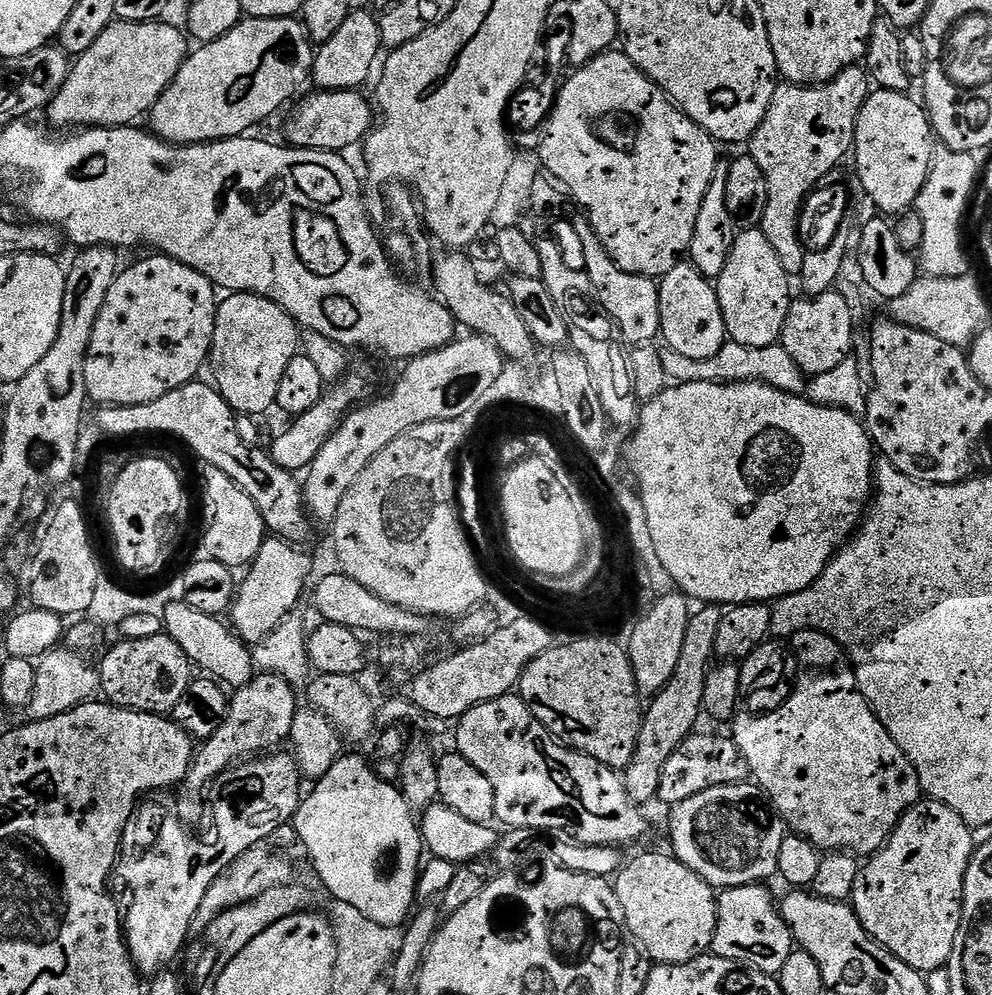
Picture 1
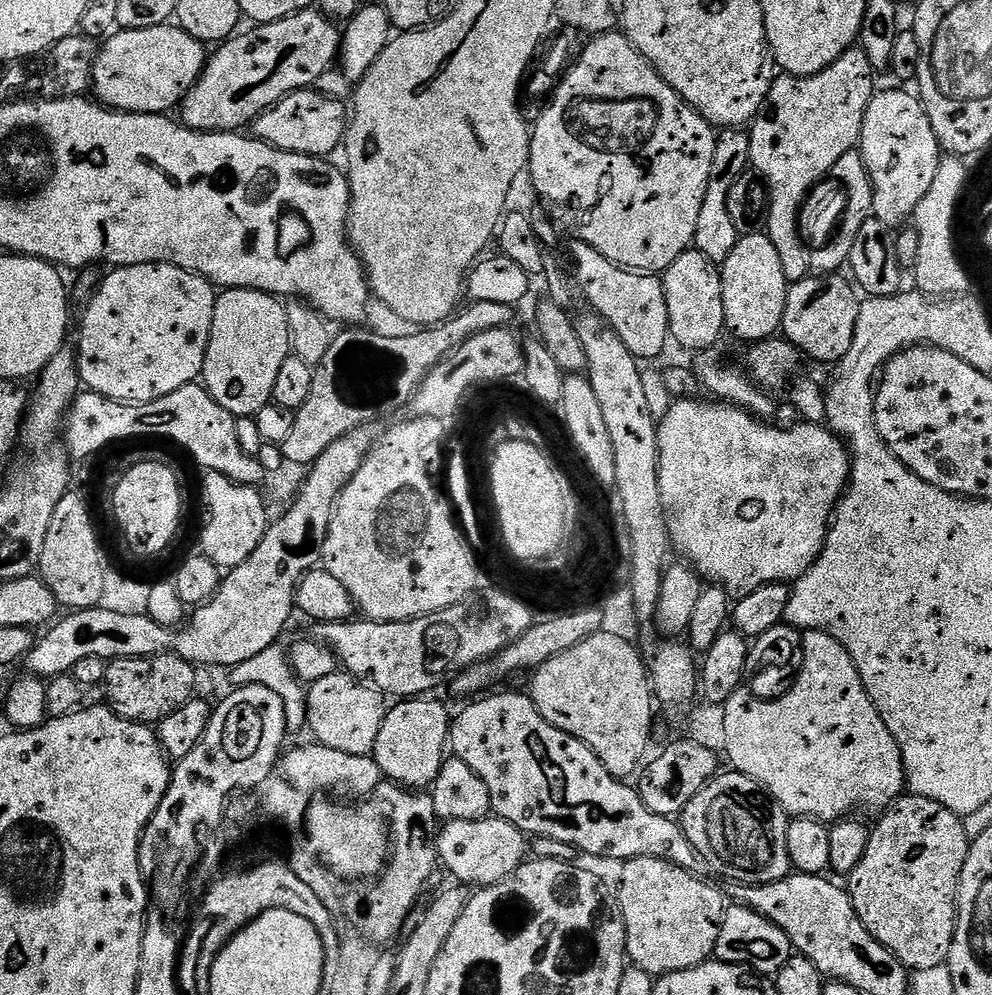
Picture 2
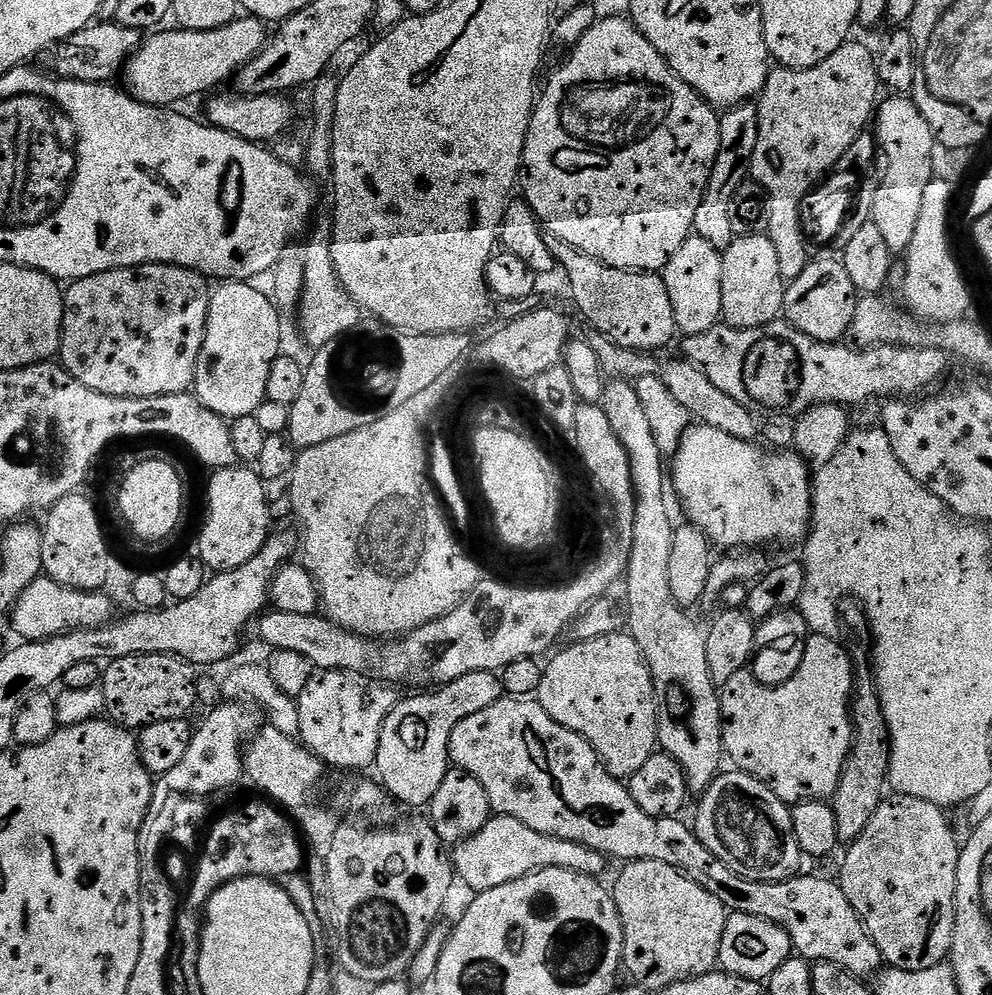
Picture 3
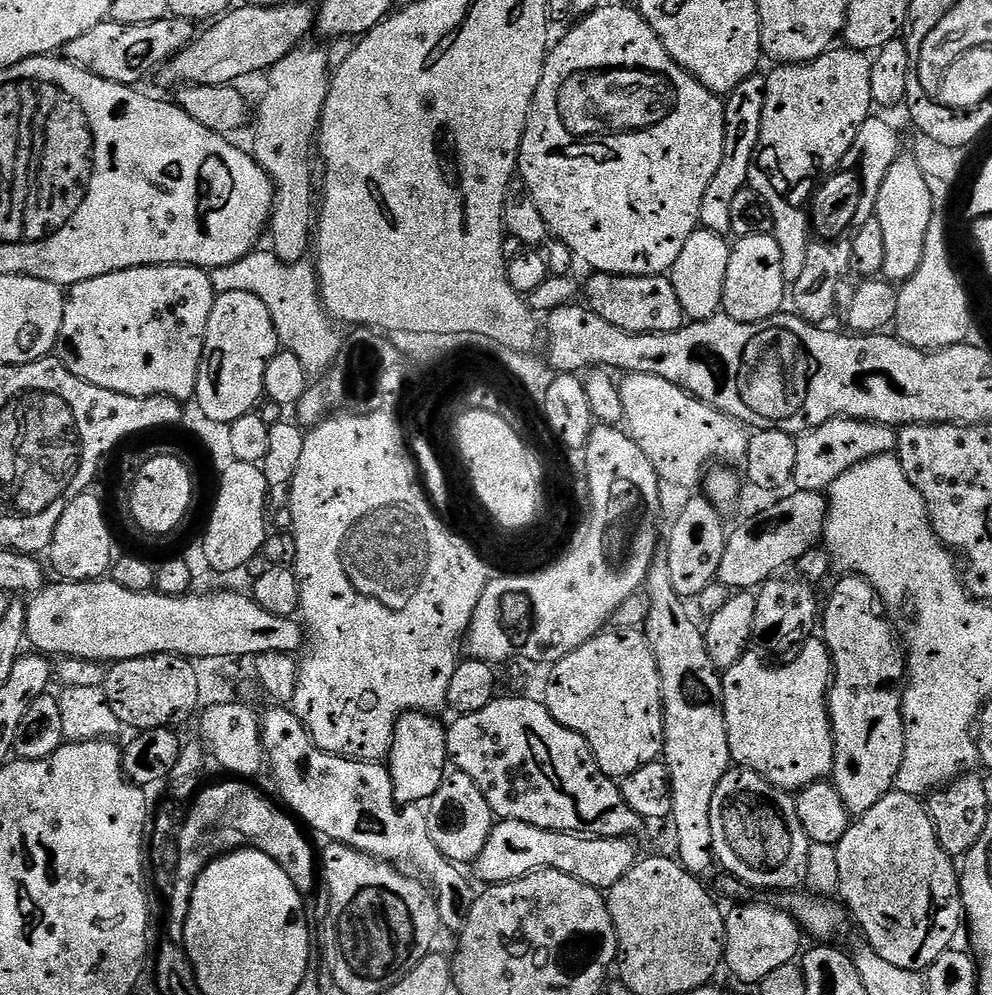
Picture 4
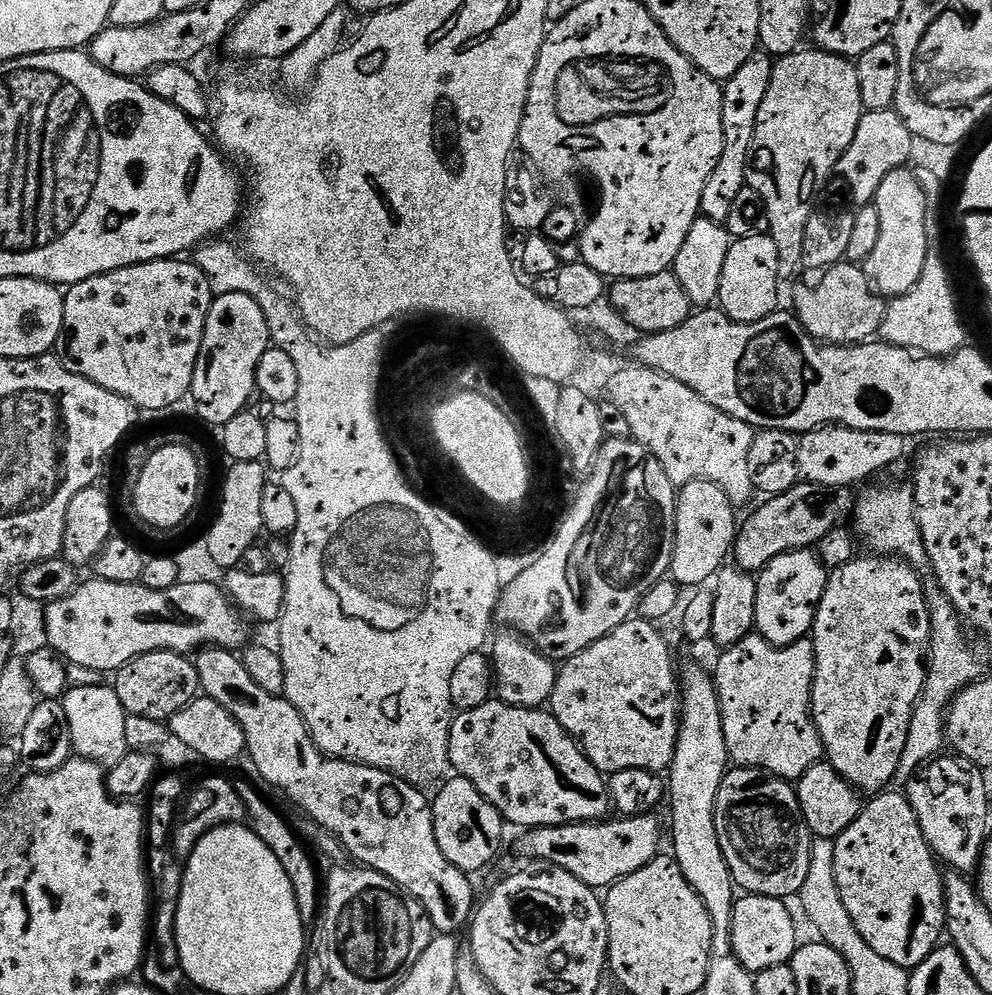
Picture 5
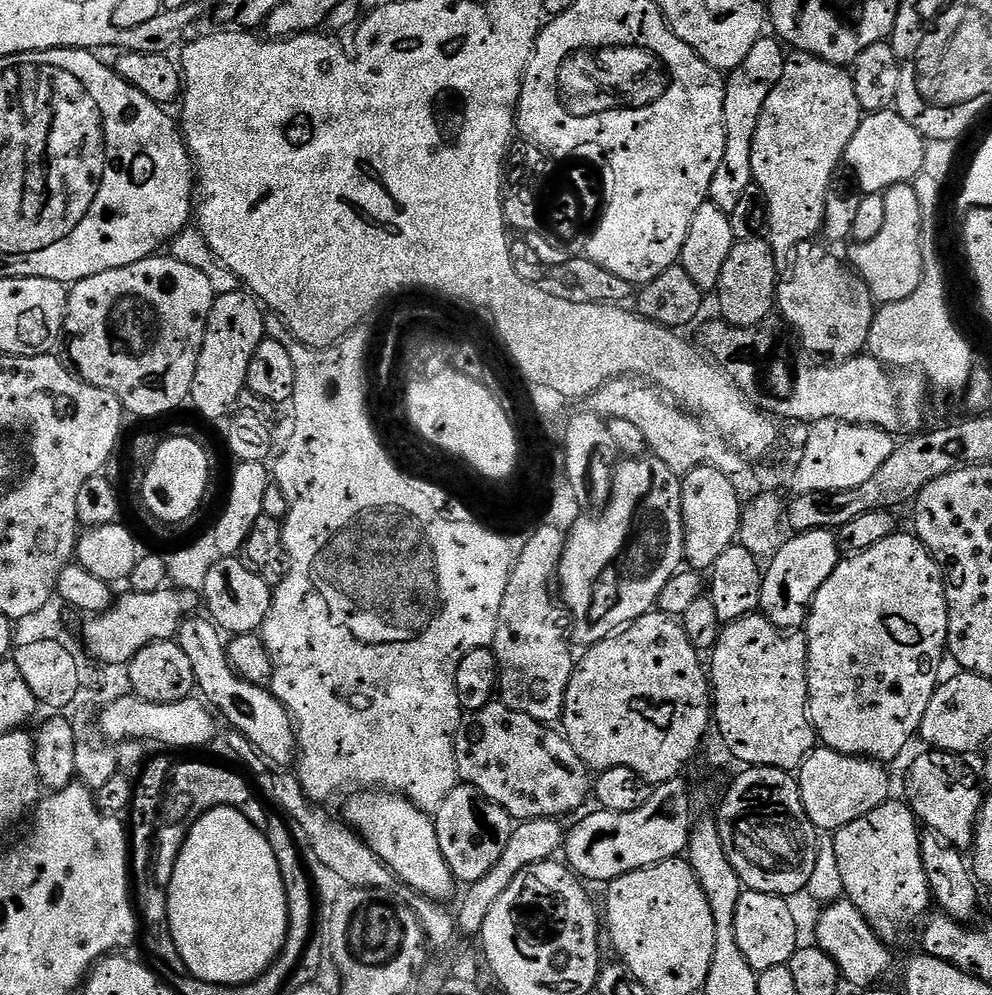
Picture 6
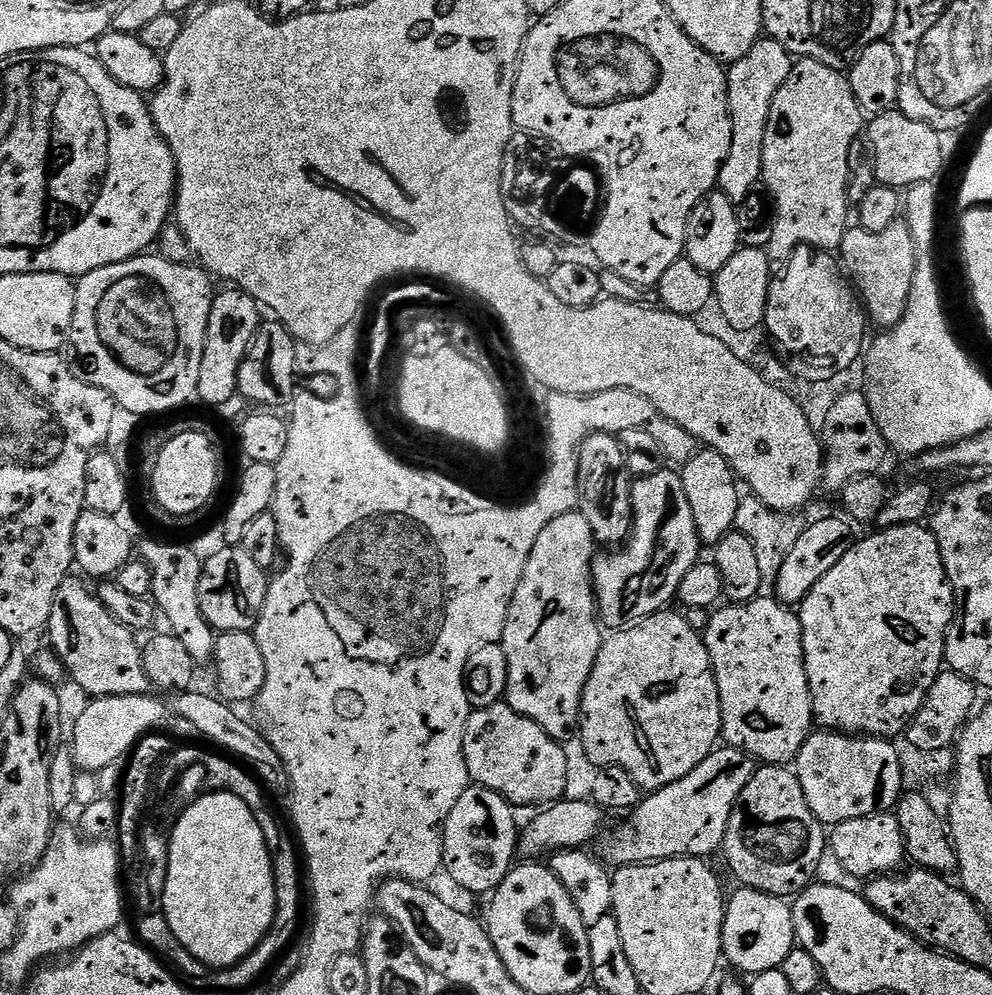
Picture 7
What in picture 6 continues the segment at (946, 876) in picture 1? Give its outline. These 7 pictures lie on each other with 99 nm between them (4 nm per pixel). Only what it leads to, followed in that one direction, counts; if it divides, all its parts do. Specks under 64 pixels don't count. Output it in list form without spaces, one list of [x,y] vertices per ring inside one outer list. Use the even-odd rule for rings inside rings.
[[[888,799],[882,806],[878,806],[878,810],[862,814],[858,822],[842,826],[834,834],[834,854],[838,854],[838,871],[842,873],[842,886],[847,903],[854,905],[861,912],[868,925],[885,942],[892,942],[899,932],[906,931],[911,924],[919,925],[925,919],[929,911],[928,904],[930,905],[932,900],[926,870],[922,866],[921,825],[907,803],[903,799],[896,799]]]

